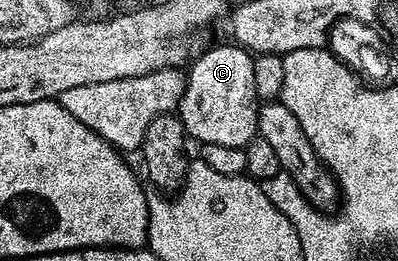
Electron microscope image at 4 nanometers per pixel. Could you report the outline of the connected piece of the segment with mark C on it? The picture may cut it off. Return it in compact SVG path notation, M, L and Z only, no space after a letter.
M236 43L217 45L188 66L179 116L186 134L197 143L220 143L244 149L257 132L259 100L255 87L254 54Z

